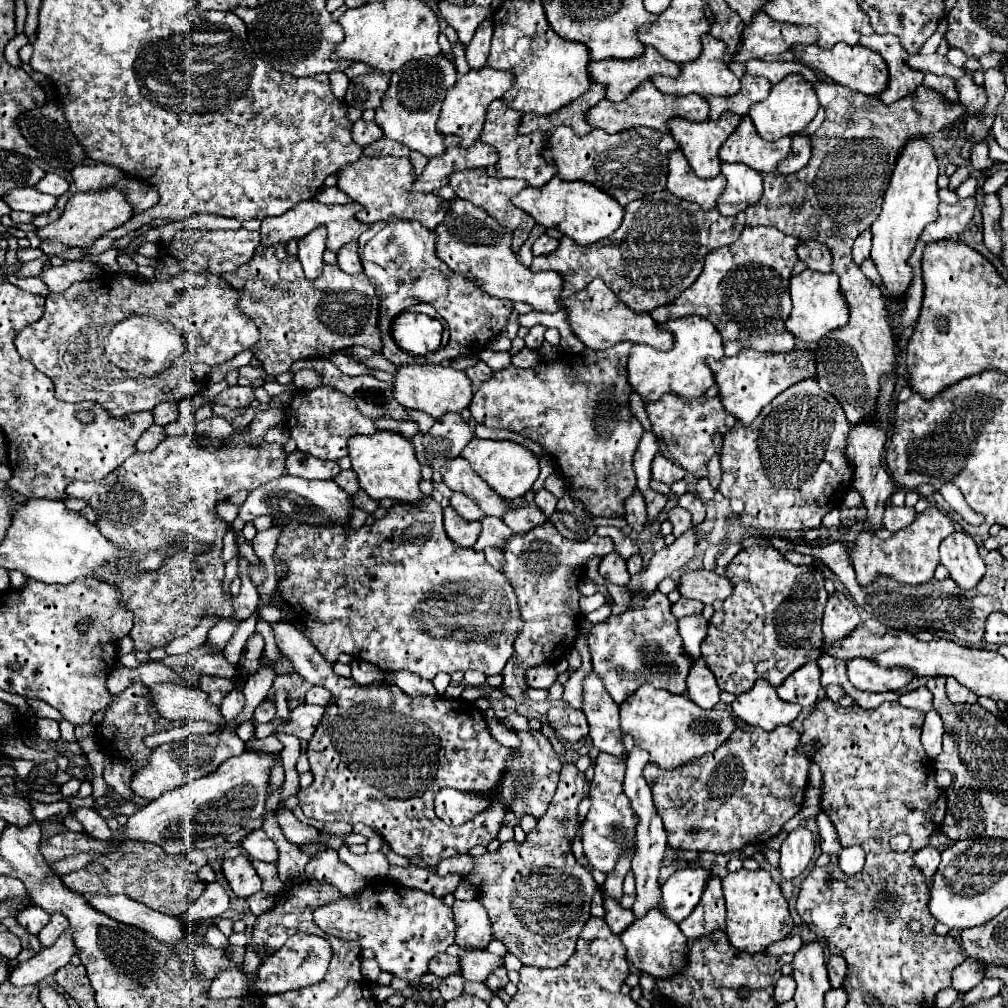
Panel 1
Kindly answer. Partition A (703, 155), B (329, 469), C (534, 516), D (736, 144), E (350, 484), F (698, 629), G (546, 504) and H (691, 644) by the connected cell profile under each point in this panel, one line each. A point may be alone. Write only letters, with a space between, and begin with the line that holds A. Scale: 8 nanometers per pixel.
A
B
C
D
E
F H
G

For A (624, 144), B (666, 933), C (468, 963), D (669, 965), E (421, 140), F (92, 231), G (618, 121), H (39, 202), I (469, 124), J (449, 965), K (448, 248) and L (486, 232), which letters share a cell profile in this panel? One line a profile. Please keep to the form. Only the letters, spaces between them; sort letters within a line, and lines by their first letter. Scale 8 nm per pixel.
A
B D
C
E
F
G
H
I
J
K L

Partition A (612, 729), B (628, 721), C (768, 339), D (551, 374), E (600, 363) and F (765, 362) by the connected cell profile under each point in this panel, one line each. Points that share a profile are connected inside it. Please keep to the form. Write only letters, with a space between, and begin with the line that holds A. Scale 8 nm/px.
A
B
C
D E
F

